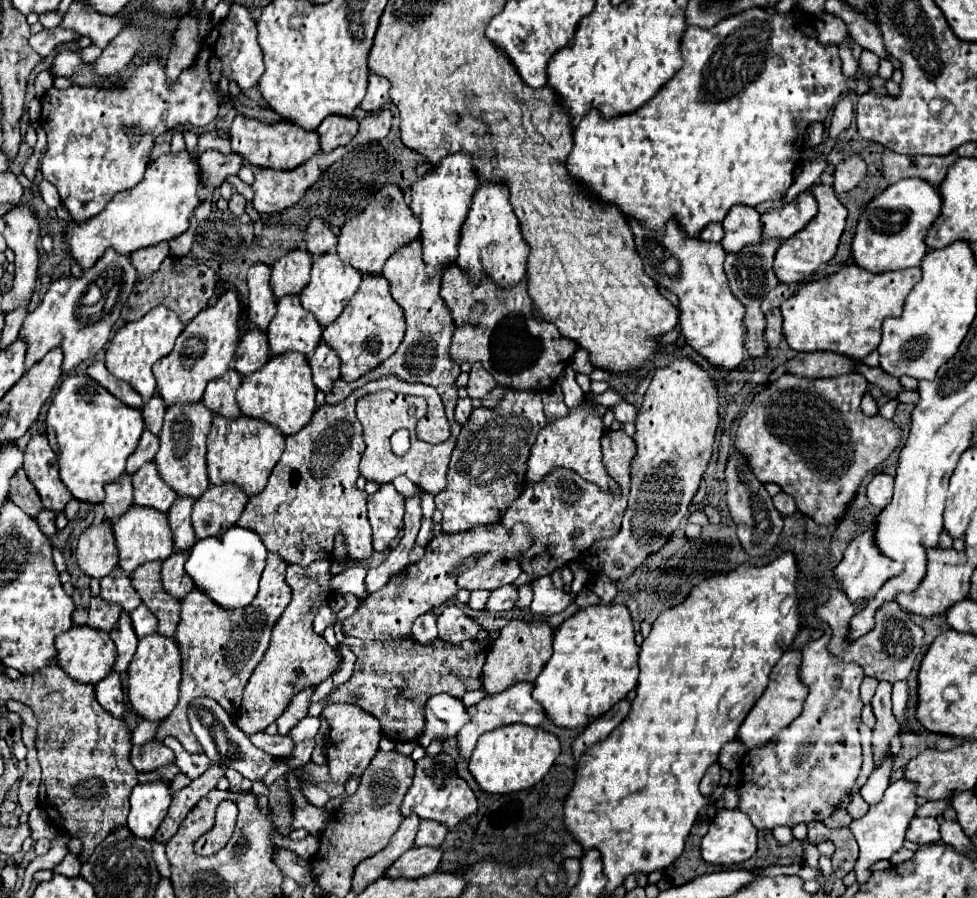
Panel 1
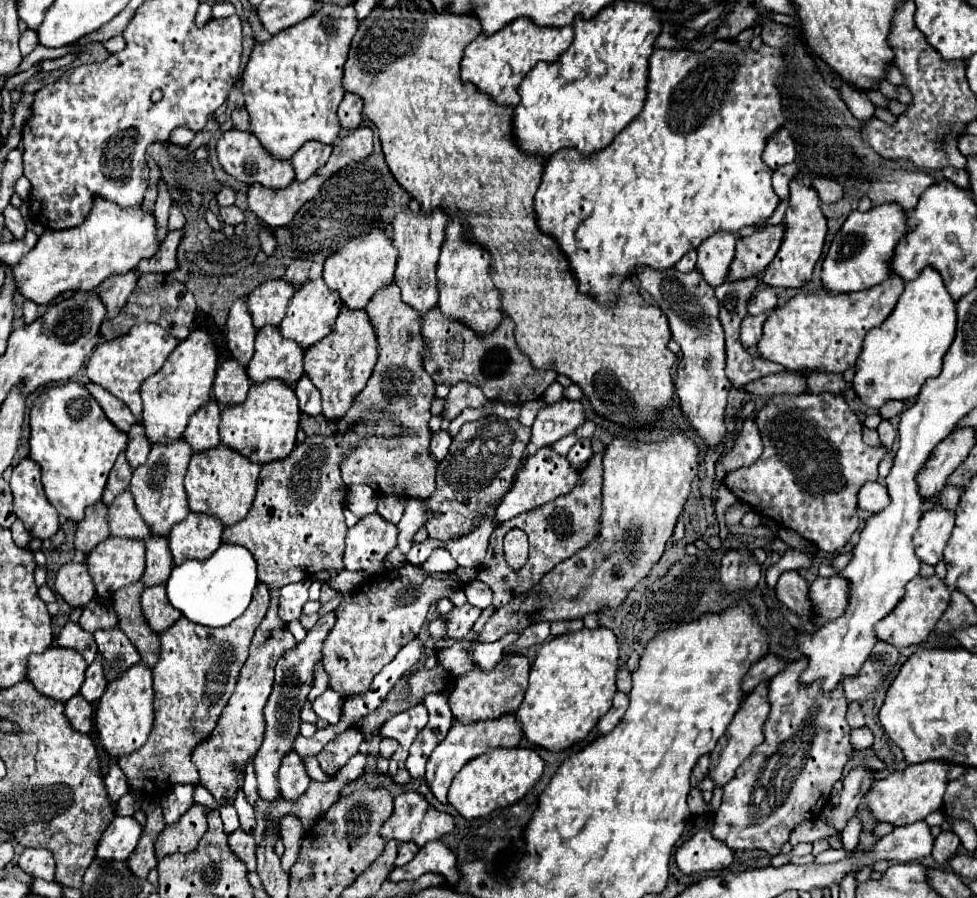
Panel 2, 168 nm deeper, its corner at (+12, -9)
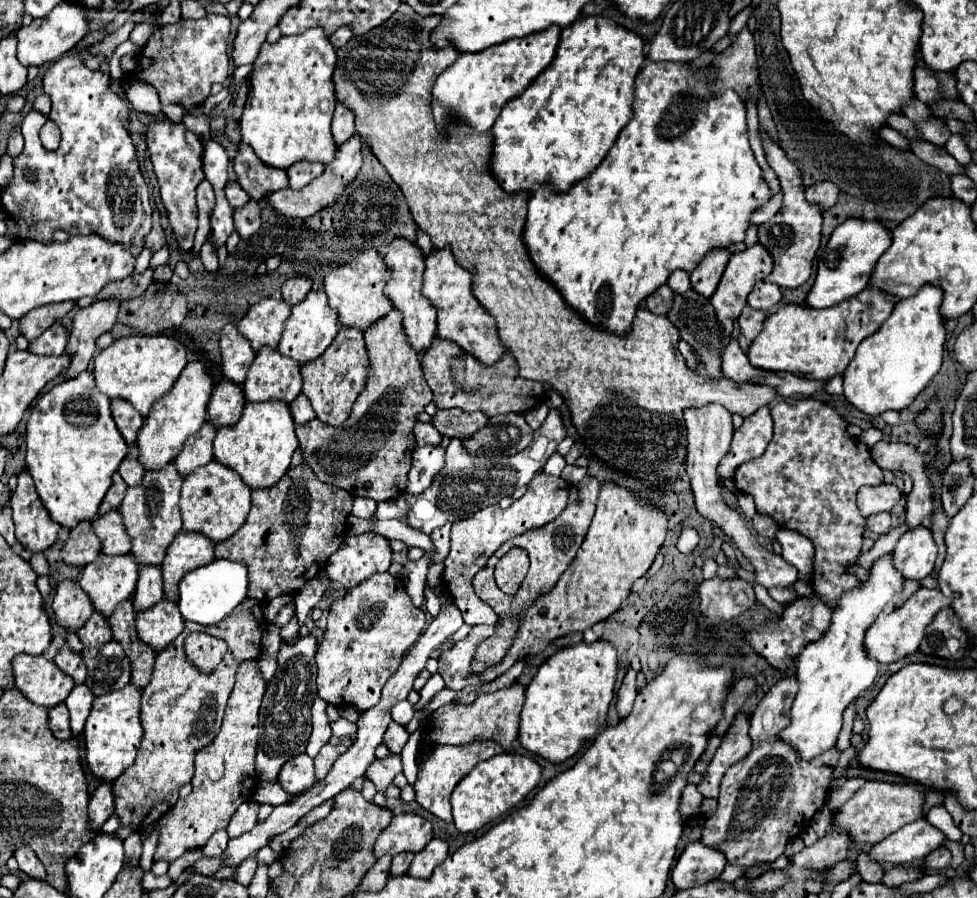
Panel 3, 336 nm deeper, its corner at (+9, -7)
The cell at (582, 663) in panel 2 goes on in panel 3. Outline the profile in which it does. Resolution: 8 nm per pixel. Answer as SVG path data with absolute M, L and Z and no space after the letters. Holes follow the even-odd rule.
M597 640L593 644L579 642L567 648L557 650L551 654L533 676L531 684L527 686L527 700L521 710L521 724L519 724L519 742L525 750L547 758L549 762L563 762L571 758L581 746L585 746L605 722L609 704L613 700L613 688L617 678L617 650L607 640Z

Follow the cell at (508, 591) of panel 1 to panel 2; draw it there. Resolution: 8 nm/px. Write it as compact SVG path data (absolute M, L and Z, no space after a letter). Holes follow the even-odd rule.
M466 602L464 606L454 608L448 614L442 614L440 618L446 622L446 636L444 638L454 638L454 640L466 638L466 634L472 630L472 624L478 620L480 612L482 612L480 608Z

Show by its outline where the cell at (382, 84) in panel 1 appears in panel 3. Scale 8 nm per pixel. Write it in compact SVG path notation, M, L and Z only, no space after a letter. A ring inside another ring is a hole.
M337 104L331 130L333 130L335 142L337 144L343 144L345 140L349 140L355 134L355 114L347 106Z

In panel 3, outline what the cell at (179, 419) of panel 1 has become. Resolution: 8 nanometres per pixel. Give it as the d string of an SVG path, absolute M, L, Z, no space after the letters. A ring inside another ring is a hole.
M175 462L167 464L161 470L151 470L143 474L139 486L131 486L119 506L123 514L123 522L133 540L131 554L137 564L161 564L167 546L173 542L175 534L183 526L183 518L179 516L179 492L183 486L183 478L175 468Z

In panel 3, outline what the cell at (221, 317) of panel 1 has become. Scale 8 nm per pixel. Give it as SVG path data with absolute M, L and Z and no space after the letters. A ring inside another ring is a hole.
M201 360L187 362L183 372L179 374L179 380L175 380L171 392L167 392L163 400L155 400L155 408L151 408L149 416L143 422L143 428L139 430L139 462L145 466L145 470L163 468L167 462L175 460L187 436L197 432L201 424L207 420L207 402L211 398L211 392L213 380L205 364Z

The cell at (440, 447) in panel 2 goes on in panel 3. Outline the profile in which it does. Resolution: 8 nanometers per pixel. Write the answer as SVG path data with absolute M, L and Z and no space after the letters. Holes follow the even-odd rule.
M425 444L413 450L413 468L409 470L407 492L421 494L427 490L445 464L445 448L441 444Z

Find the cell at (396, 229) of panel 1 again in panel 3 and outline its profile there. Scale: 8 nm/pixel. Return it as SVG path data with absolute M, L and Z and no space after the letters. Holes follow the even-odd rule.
M369 248L361 252L353 262L333 268L323 280L323 290L329 296L331 308L339 312L339 322L343 326L357 326L359 330L365 330L391 310L391 300L387 300L383 292L385 282L387 282L385 260L375 248Z

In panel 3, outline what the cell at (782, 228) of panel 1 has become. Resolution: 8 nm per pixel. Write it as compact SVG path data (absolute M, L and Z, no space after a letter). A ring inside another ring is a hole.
M759 242L755 246L749 246L745 248L743 252L735 252L723 272L723 278L715 290L715 294L711 296L711 304L717 312L717 318L721 320L723 328L725 328L725 334L729 336L733 332L733 320L741 314L743 306L747 306L747 296L749 292L753 290L755 282L763 280L769 272L773 270L773 260L771 260L771 254L767 252L767 248L763 248Z

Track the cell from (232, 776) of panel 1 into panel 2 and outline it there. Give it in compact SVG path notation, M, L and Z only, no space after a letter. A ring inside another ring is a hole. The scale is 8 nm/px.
M236 830L228 836L228 848L232 850L232 854L236 858L240 858L246 868L250 872L256 872L256 854L254 854L254 836L244 832L244 830Z

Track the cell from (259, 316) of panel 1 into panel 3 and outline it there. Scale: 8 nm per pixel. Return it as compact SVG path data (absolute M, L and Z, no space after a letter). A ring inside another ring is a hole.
M229 322L221 332L221 364L225 378L243 384L251 362L255 360L255 352L249 340L237 330L235 322Z

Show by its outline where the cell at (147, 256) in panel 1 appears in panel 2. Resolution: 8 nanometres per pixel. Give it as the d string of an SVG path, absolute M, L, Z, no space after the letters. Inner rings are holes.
M130 270L128 274L116 274L116 278L108 278L108 282L102 282L94 292L98 294L98 298L102 300L102 304L106 306L106 316L104 320L112 320L124 306L124 302L128 300L128 296L132 294L132 290L136 288L138 276L136 270Z

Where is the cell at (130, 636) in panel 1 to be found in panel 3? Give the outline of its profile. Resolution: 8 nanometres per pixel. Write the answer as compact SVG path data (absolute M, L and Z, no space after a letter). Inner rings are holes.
M77 684L73 688L73 692L67 696L65 704L67 704L69 714L71 714L71 730L73 730L73 736L77 736L83 730L83 724L85 724L89 712L91 712L93 700L95 700L95 696L87 688L87 684Z

